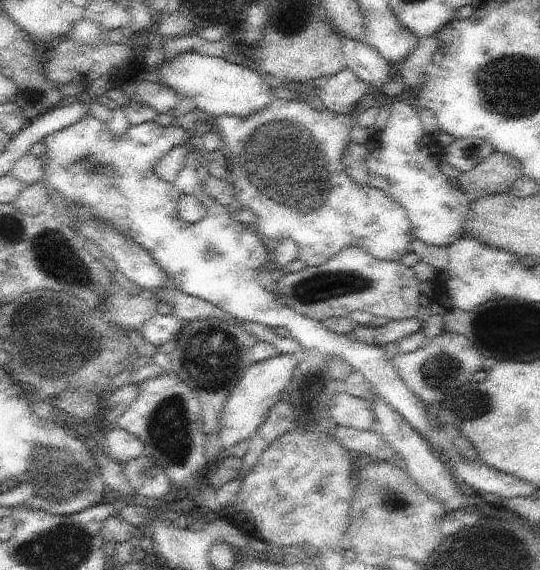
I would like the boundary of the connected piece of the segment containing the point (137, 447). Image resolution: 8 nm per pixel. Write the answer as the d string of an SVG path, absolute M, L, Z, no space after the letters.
M117 424L110 426L101 442L105 451L116 461L125 465L130 460L143 455L145 444L136 434L127 432Z

